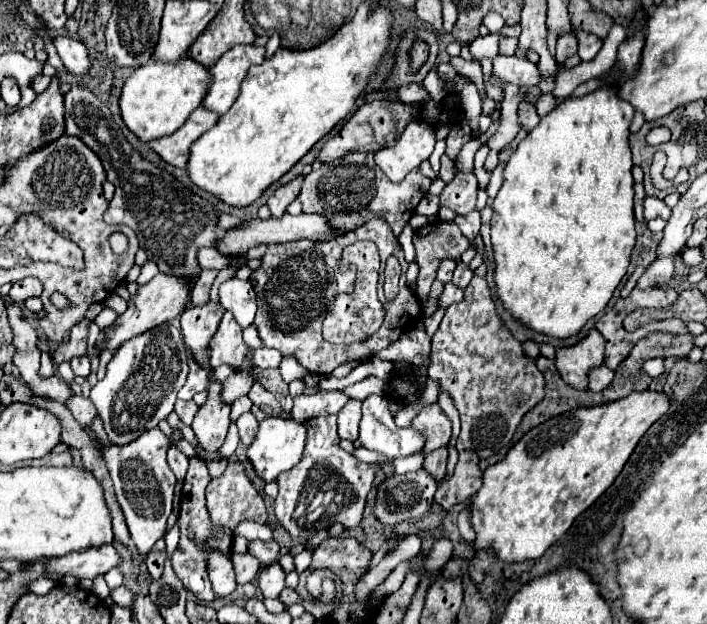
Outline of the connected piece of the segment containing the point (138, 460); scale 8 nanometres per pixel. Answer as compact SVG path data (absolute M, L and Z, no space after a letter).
M149 429L129 445L103 445L99 439L97 443L102 448L103 461L105 461L119 505L125 513L127 527L135 547L141 553L149 553L151 547L165 537L167 533L167 517L171 515L173 505L173 489L175 489L175 475L167 465L167 449L171 439L159 429Z

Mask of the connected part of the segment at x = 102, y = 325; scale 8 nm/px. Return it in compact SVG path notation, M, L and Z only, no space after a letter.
M103 305L103 311L97 315L95 323L99 325L99 329L101 329L101 331L105 331L105 329L115 321L115 319L117 319L117 313L115 313L113 309L109 309L109 307L105 307L105 305Z

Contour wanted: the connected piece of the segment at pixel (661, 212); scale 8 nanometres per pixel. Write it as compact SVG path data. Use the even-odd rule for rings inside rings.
M645 197L643 201L643 217L645 221L651 221L655 217L661 217L661 219L669 219L669 213L671 209L665 205L665 201L657 199L657 197Z

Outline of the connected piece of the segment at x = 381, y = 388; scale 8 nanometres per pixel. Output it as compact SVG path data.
M369 376L362 381L344 389L342 392L349 397L365 400L371 394L384 395L386 393L387 381L375 376Z

